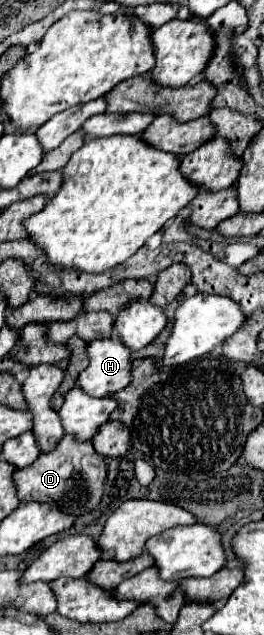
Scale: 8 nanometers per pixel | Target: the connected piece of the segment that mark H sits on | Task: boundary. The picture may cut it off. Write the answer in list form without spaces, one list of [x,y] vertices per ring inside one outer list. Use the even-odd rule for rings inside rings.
[[[119,337],[91,341],[89,367],[79,375],[77,385],[93,397],[105,397],[125,389],[131,383],[131,355],[131,349]]]

